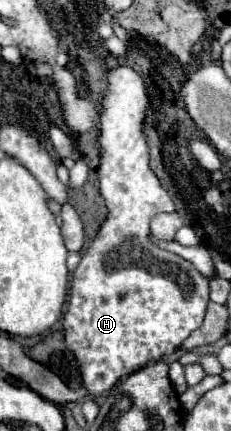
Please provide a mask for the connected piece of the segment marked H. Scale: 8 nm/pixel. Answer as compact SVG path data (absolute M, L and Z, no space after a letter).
M118 67L118 69L112 69L108 73L108 89L104 93L104 99L102 99L102 117L100 117L100 155L102 155L102 163L100 163L100 171L98 171L98 179L100 179L100 193L106 201L106 207L108 207L108 219L106 223L102 225L102 229L98 231L96 239L92 241L92 247L86 251L86 255L82 257L80 265L76 267L74 271L74 279L72 279L72 287L70 287L70 299L68 299L68 309L66 309L66 315L64 315L64 335L66 335L66 347L76 355L78 363L80 363L80 373L82 373L82 381L84 381L84 387L88 389L88 393L96 399L96 397L104 397L108 395L120 381L124 381L130 373L142 369L144 365L152 363L152 361L158 361L166 355L172 355L176 353L176 349L180 349L180 345L184 343L184 339L196 331L200 325L202 325L202 319L204 319L204 313L206 313L206 303L210 301L210 289L208 289L208 283L210 279L206 275L202 275L190 261L178 257L176 253L170 253L158 245L154 245L150 241L150 219L160 213L160 211L174 211L174 203L172 199L168 197L168 193L162 189L160 181L154 177L154 173L150 171L148 167L148 147L146 147L146 141L144 141L144 135L142 135L142 121L144 121L144 113L146 113L146 107L148 107L148 95L146 95L146 87L144 87L144 81L142 77L132 69L132 67Z

